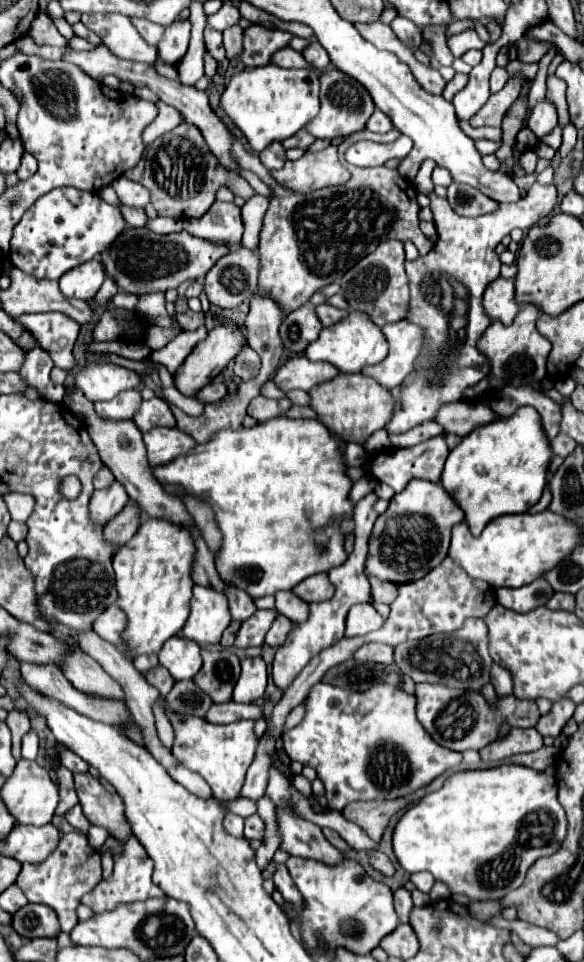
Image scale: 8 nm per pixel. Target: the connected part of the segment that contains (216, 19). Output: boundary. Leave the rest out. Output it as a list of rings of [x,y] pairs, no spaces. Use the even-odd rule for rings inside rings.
[[[223,3],[223,7],[215,13],[215,15],[209,15],[207,17],[207,27],[211,29],[217,29],[217,31],[223,31],[225,27],[231,27],[239,21],[239,9],[233,5],[233,3]]]

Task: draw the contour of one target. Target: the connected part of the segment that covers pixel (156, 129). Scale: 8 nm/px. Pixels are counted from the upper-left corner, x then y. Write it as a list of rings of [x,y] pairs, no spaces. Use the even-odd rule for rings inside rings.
[[[157,103],[157,105],[159,105],[157,119],[149,127],[145,127],[145,131],[143,131],[143,143],[145,145],[153,143],[153,139],[157,139],[159,135],[171,131],[175,125],[179,125],[183,121],[181,115],[179,115],[179,111],[175,111],[173,107],[169,107],[165,103]]]

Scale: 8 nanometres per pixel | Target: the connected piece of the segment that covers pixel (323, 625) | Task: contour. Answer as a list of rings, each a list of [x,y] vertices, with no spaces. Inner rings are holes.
[[[369,493],[367,497],[363,497],[357,505],[355,505],[355,549],[349,555],[349,559],[331,569],[329,571],[329,579],[335,585],[335,595],[329,601],[323,603],[311,603],[311,613],[309,619],[305,623],[295,623],[289,637],[285,639],[285,643],[281,647],[277,647],[275,659],[273,659],[273,667],[271,667],[271,677],[275,681],[275,685],[285,691],[291,683],[293,677],[297,677],[303,667],[325,647],[331,647],[335,643],[339,643],[343,639],[345,633],[345,617],[349,613],[349,609],[357,603],[369,603],[371,599],[371,587],[365,575],[365,559],[367,559],[367,549],[369,549],[369,537],[371,537],[371,529],[373,523],[377,519],[377,513],[373,511],[373,503],[377,501],[377,497],[373,493]]]

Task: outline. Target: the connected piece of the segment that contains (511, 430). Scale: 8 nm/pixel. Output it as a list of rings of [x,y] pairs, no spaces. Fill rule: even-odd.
[[[519,407],[513,415],[497,417],[463,437],[447,457],[441,483],[463,507],[471,533],[479,537],[491,519],[505,513],[527,513],[541,499],[551,455],[539,413],[533,407]]]

